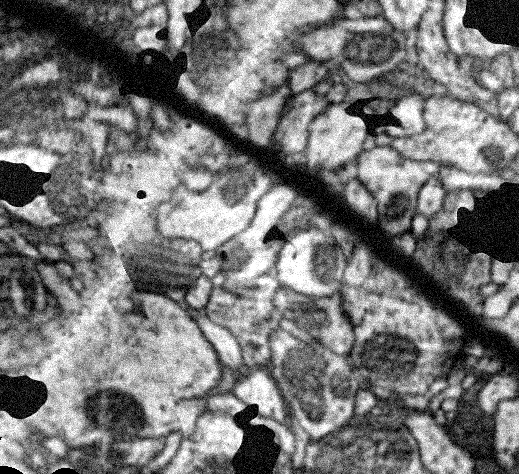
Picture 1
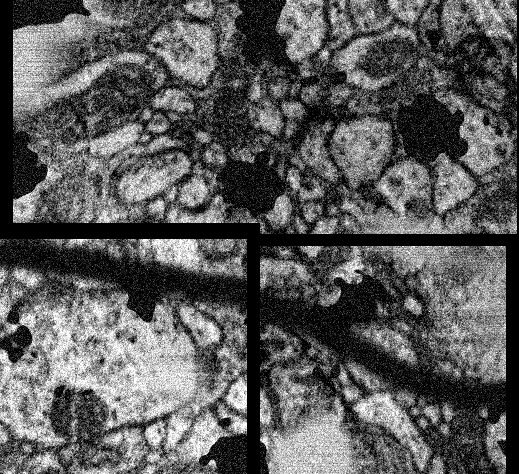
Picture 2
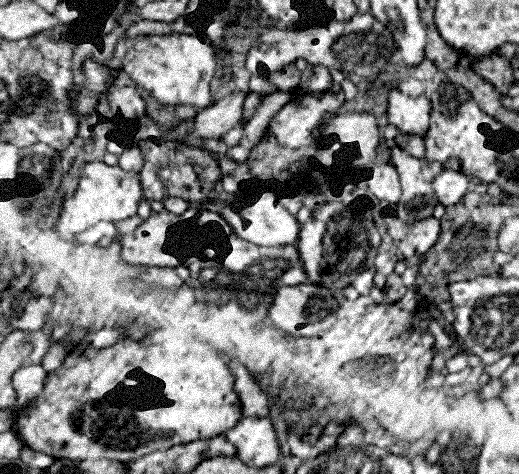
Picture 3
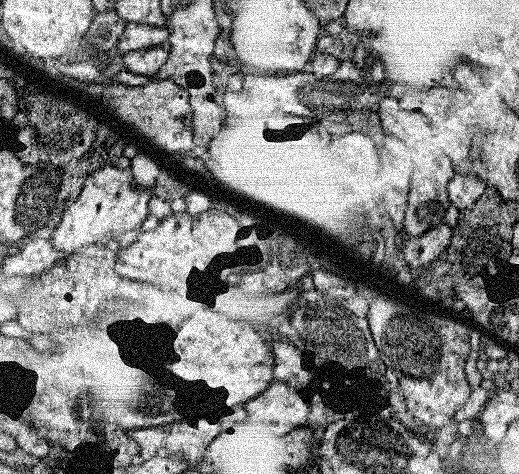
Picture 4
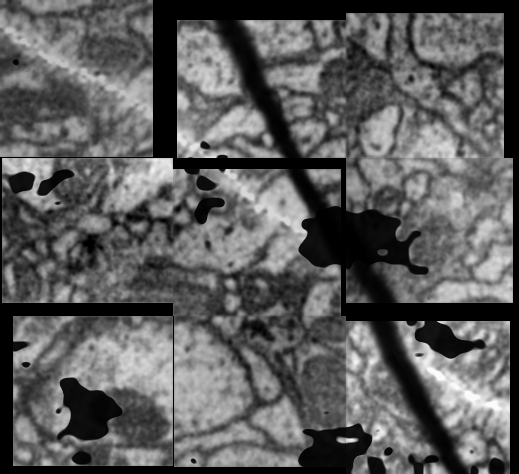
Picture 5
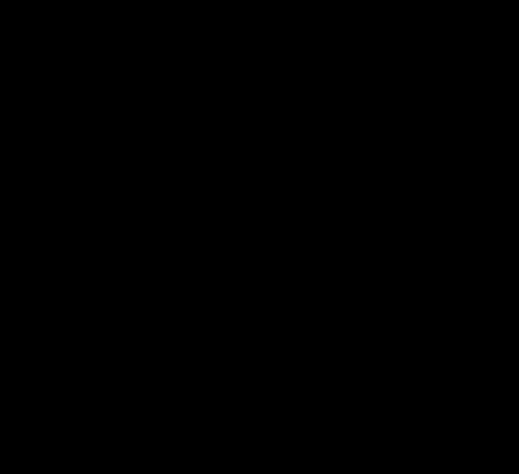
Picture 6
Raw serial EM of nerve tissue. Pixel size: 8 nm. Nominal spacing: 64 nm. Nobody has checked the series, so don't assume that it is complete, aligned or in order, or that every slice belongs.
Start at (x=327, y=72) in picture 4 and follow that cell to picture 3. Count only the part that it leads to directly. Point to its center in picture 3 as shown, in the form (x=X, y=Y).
(x=344, y=10)

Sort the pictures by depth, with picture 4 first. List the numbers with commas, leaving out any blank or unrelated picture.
4, 3, 5, 1, 2

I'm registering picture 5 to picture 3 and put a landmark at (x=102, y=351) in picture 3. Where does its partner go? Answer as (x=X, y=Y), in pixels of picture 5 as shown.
(x=126, y=334)

